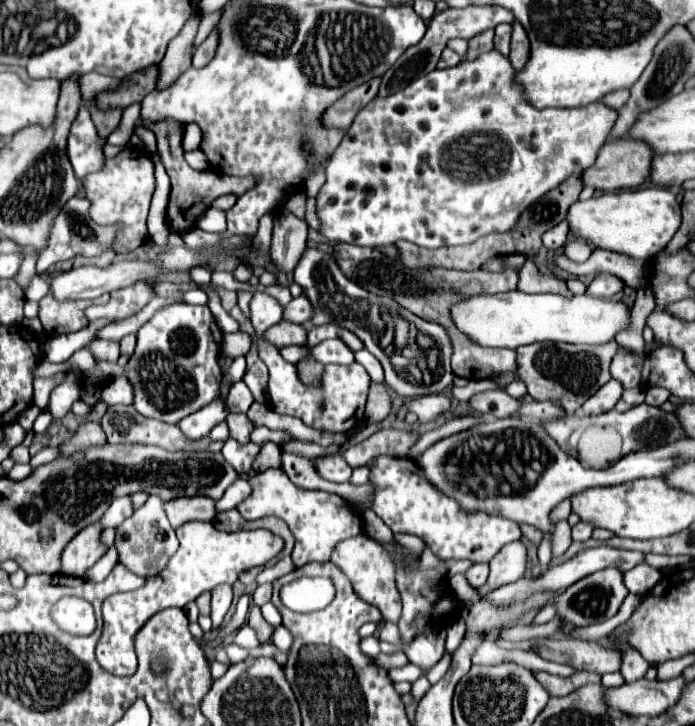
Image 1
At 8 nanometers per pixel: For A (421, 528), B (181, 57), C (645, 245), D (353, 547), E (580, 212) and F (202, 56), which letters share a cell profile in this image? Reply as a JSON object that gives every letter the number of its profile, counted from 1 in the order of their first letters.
{"A":1,"B":2,"C":3,"D":4,"E":3,"F":5}

